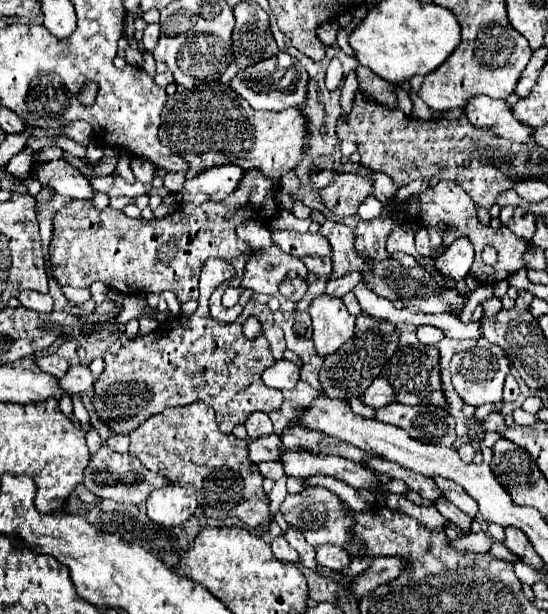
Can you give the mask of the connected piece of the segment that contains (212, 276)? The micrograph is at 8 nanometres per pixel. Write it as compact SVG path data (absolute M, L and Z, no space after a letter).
M220 258L206 260L199 277L198 310L194 314L178 314L176 318L160 324L154 334L138 334L122 344L116 356L110 352L102 354L106 366L94 382L92 406L100 422L106 424L114 434L130 434L150 416L170 406L186 406L192 402L204 402L212 406L216 410L220 432L232 434L232 428L244 424L252 412L270 414L282 406L282 392L268 388L262 382L262 372L276 362L272 358L268 340L258 336L248 341L242 334L242 324L250 316L260 320L262 330L274 324L268 306L262 302L260 308L258 304L248 304L240 318L232 324L216 322L210 316L210 294L216 286L232 276L234 268L230 264L222 262Z

